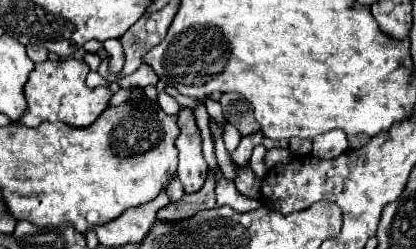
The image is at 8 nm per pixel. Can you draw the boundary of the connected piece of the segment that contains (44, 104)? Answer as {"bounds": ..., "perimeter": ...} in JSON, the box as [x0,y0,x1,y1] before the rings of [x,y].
{"bounds":[18,59,112,127],"perimeter":[[[62,59],[62,61],[44,61],[44,63],[38,63],[34,67],[34,71],[30,73],[26,85],[24,85],[24,97],[28,101],[26,105],[26,111],[22,113],[22,117],[18,119],[18,123],[26,125],[26,127],[38,127],[42,121],[62,121],[66,125],[72,125],[72,127],[88,127],[96,121],[96,117],[108,107],[108,99],[112,97],[112,91],[108,87],[94,87],[90,89],[86,85],[86,75],[88,75],[88,65],[84,61],[78,61],[78,59]]]}

